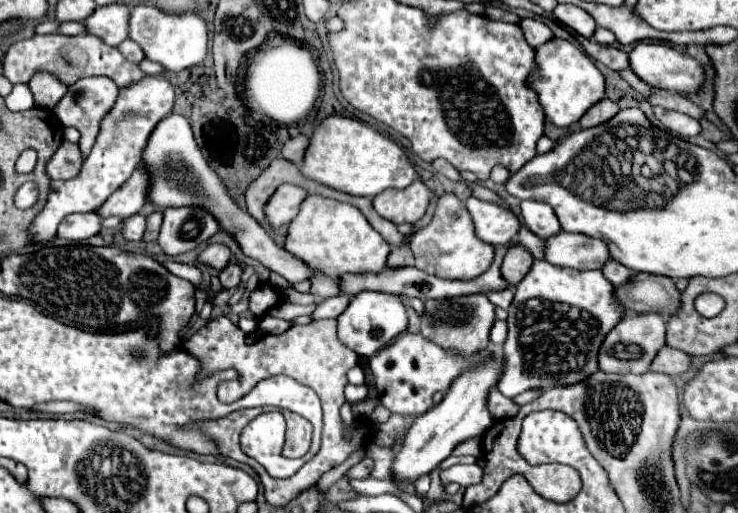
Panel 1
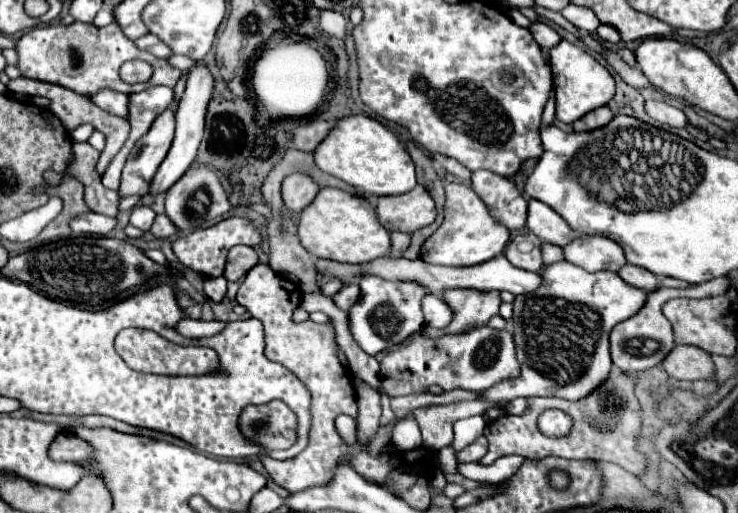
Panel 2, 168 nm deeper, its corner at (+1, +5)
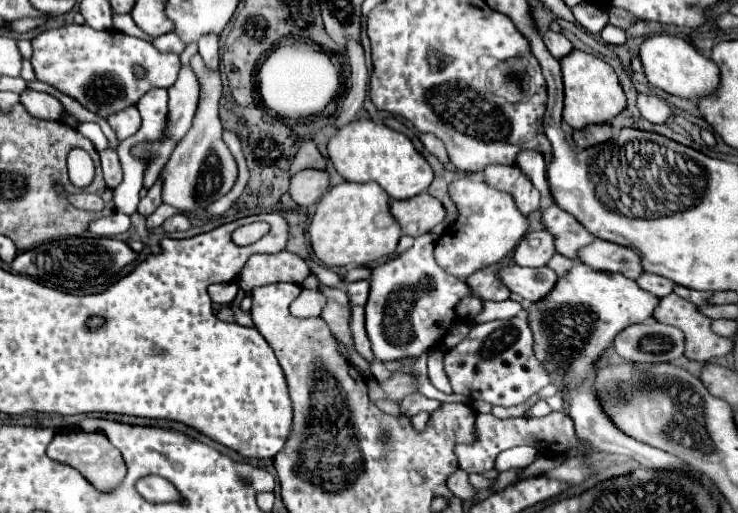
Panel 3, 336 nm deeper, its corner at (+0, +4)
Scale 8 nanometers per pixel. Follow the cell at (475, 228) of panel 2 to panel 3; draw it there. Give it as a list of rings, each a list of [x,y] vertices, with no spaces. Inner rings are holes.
[[[463,177],[449,185],[449,193],[459,209],[459,217],[447,231],[443,231],[443,239],[439,239],[435,247],[435,261],[447,273],[449,273],[449,263],[453,263],[451,275],[459,279],[467,279],[477,269],[489,267],[509,257],[517,247],[517,243],[527,233],[529,221],[519,211],[519,207],[515,205],[509,193],[495,189],[485,181],[473,181],[469,177]],[[455,263],[461,263],[461,265],[455,265]]]

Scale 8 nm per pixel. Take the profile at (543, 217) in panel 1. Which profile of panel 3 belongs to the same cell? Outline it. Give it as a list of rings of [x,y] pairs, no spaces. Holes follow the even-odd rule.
[[[551,205],[543,211],[543,223],[547,231],[555,237],[557,253],[573,259],[579,263],[577,251],[589,243],[593,243],[593,235],[569,213],[565,213],[561,207]]]

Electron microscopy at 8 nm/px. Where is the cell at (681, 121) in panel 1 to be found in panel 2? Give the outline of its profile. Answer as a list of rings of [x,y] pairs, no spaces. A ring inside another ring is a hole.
[[[648,100],[646,102],[646,112],[650,114],[650,118],[654,118],[656,122],[668,124],[672,128],[686,128],[688,126],[688,118],[682,110],[666,104],[666,102],[656,102],[656,100]]]

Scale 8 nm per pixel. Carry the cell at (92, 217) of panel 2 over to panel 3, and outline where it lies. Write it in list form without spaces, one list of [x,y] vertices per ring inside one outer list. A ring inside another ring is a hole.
[[[115,211],[113,215],[109,217],[103,217],[103,219],[97,219],[91,223],[89,231],[99,235],[99,237],[115,237],[119,233],[125,233],[129,229],[131,221],[127,215],[121,215],[119,211]]]

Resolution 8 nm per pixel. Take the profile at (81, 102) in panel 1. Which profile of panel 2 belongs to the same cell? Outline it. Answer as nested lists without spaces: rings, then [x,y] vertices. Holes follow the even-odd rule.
[[[100,90],[98,94],[92,94],[90,100],[110,112],[110,114],[116,114],[116,116],[128,116],[128,96],[122,94],[122,92],[116,92],[116,90]]]

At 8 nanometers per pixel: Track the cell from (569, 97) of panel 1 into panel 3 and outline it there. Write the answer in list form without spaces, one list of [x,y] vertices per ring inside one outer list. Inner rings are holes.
[[[575,49],[567,57],[561,59],[561,71],[563,71],[563,83],[565,83],[563,121],[567,125],[571,125],[573,129],[609,123],[615,115],[619,115],[625,109],[627,99],[625,99],[625,93],[619,85],[617,73],[603,59]]]

